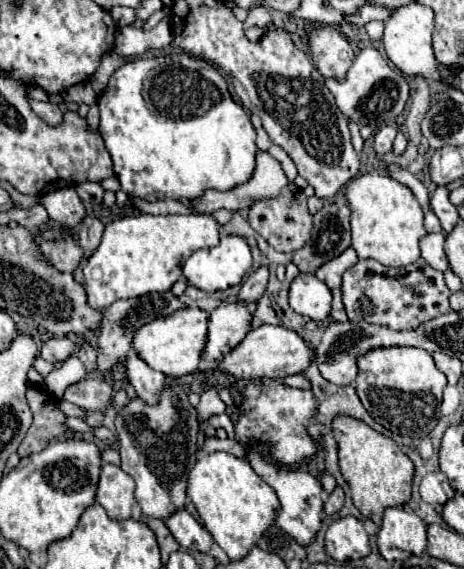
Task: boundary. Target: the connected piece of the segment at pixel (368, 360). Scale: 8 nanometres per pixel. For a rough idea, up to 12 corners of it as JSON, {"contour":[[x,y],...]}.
{"contour":[[425,349],[357,357],[359,399],[391,433],[437,425],[447,379]]}

